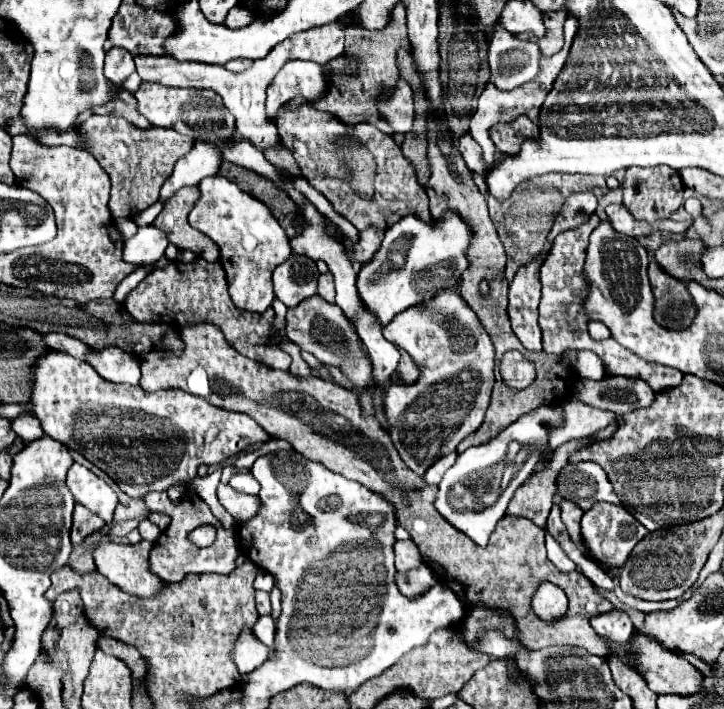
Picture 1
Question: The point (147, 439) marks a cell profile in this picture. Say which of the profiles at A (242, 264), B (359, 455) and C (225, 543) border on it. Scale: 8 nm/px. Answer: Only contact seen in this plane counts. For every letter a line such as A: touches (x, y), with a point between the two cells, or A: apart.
A: apart
B: touches (240, 413)
C: touches (154, 490)

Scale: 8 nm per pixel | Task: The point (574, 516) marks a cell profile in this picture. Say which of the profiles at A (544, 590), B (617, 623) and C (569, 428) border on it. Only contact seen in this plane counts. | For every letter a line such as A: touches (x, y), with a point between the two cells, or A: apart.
A: apart
B: apart
C: apart

